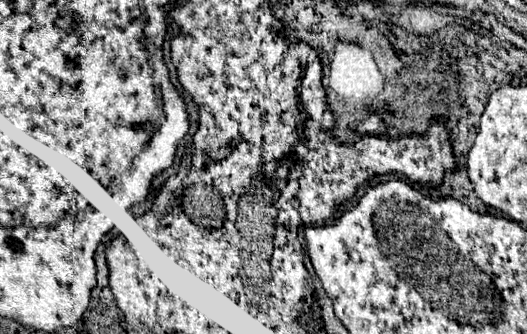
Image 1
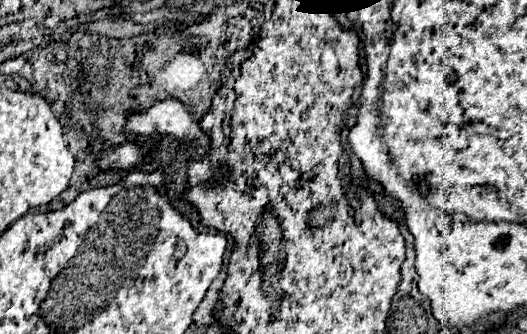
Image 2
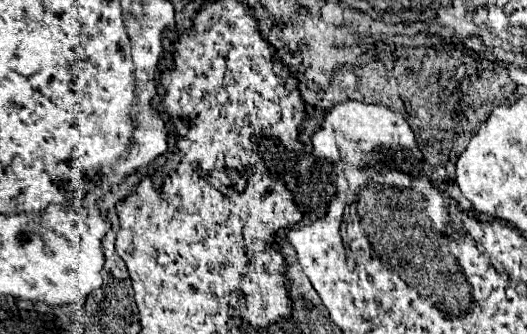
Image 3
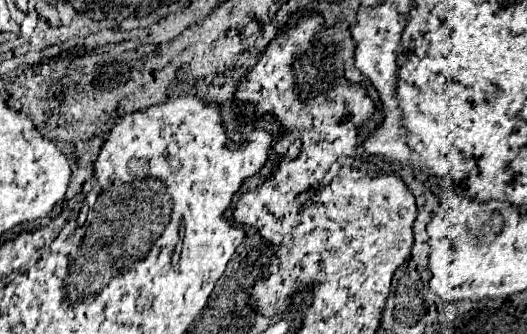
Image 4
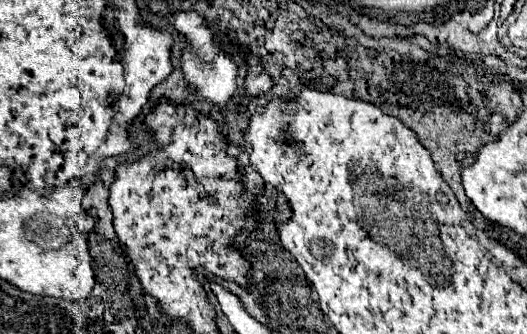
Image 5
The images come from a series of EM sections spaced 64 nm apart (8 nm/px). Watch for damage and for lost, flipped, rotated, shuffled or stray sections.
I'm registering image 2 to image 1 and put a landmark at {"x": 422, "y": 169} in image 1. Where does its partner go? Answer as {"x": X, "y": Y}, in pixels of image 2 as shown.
{"x": 113, "y": 167}

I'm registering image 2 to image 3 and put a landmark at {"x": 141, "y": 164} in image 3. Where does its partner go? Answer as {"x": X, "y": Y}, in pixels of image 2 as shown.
{"x": 380, "y": 170}

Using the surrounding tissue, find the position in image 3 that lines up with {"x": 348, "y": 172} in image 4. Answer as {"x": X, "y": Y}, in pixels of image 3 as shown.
{"x": 178, "y": 172}

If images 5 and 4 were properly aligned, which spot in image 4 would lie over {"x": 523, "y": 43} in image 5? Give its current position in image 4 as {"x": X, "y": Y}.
{"x": 3, "y": 43}

